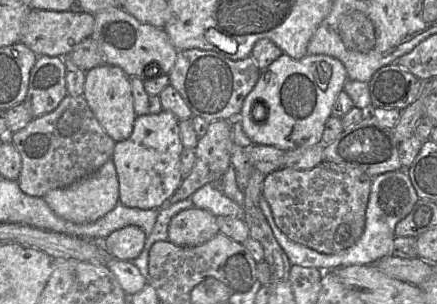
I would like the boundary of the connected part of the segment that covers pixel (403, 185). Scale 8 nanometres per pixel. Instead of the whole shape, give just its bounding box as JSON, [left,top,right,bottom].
[270,168,419,271]

